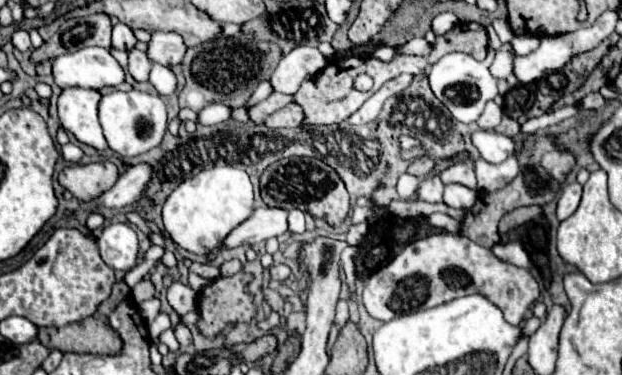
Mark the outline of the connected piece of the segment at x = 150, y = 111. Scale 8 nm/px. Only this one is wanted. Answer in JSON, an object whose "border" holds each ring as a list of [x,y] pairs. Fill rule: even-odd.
{"border":[[[138,90],[108,92],[102,96],[98,114],[100,114],[100,124],[104,130],[104,138],[108,140],[108,146],[124,158],[140,156],[156,148],[162,142],[162,136],[166,132],[166,106],[162,98],[156,94],[146,94]]]}

